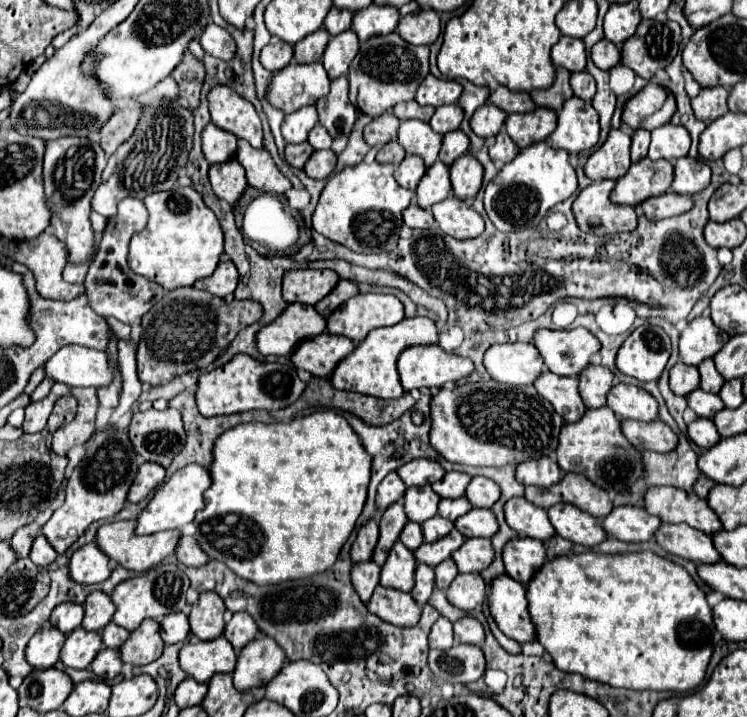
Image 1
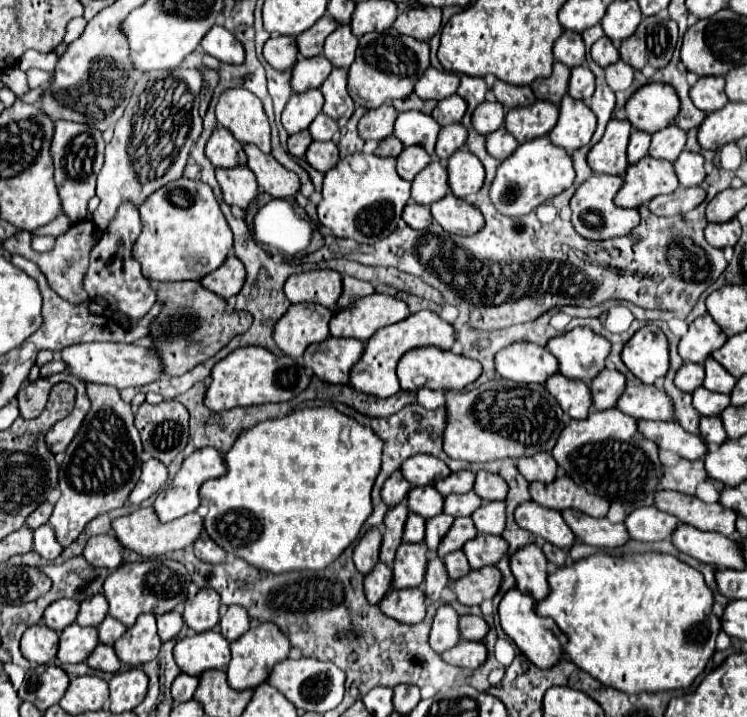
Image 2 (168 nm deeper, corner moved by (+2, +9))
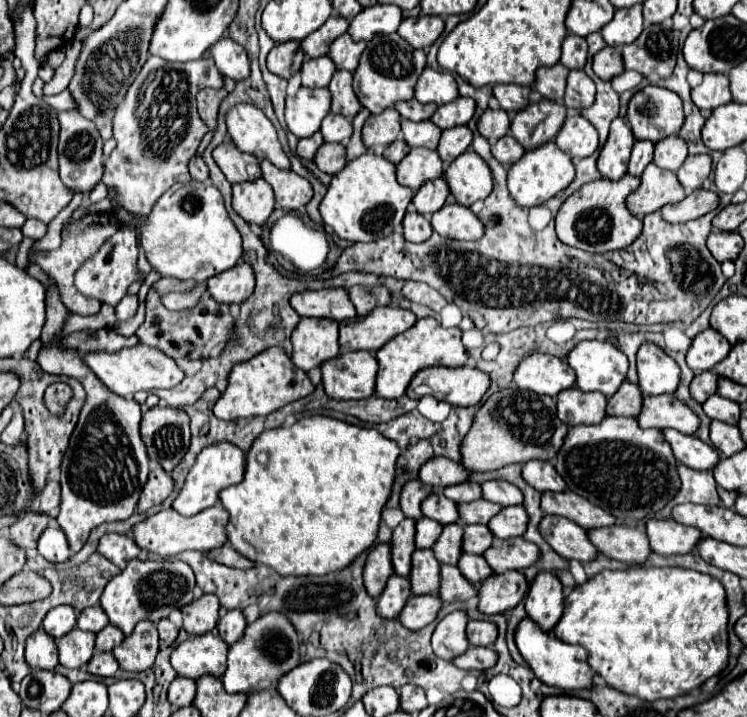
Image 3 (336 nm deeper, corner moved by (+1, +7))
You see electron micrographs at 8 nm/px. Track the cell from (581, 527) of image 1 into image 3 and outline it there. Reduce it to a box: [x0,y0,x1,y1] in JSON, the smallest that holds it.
[588,525,652,565]

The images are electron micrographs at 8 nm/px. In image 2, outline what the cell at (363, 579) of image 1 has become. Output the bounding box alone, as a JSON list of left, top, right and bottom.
[363,561,391,605]

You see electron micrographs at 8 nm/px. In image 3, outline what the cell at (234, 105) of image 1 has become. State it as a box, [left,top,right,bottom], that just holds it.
[226,103,290,169]

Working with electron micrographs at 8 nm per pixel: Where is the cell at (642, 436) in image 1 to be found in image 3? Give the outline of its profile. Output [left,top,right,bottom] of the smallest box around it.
[662,429,720,471]

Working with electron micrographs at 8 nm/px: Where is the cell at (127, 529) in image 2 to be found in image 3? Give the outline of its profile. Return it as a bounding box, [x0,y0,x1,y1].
[134,503,230,559]

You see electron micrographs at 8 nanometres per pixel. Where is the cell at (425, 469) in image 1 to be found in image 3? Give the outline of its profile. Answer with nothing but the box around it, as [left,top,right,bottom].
[420,457,470,489]

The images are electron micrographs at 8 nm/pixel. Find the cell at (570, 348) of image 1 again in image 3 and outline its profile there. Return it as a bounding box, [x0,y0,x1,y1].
[566,341,628,397]

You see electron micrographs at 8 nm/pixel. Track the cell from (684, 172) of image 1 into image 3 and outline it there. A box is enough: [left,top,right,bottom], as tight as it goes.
[676,155,712,193]

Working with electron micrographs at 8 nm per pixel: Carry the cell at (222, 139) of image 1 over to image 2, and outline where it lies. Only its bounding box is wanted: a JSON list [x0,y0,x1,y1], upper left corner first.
[205,125,247,167]

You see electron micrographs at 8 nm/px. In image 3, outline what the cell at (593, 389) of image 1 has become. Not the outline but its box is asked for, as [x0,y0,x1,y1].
[608,381,642,417]

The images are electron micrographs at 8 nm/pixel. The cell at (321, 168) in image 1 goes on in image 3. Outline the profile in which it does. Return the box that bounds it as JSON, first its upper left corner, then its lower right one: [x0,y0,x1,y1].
[314,143,346,175]

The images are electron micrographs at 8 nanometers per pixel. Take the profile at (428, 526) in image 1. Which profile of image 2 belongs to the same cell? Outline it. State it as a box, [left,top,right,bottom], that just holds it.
[425,513,455,549]

